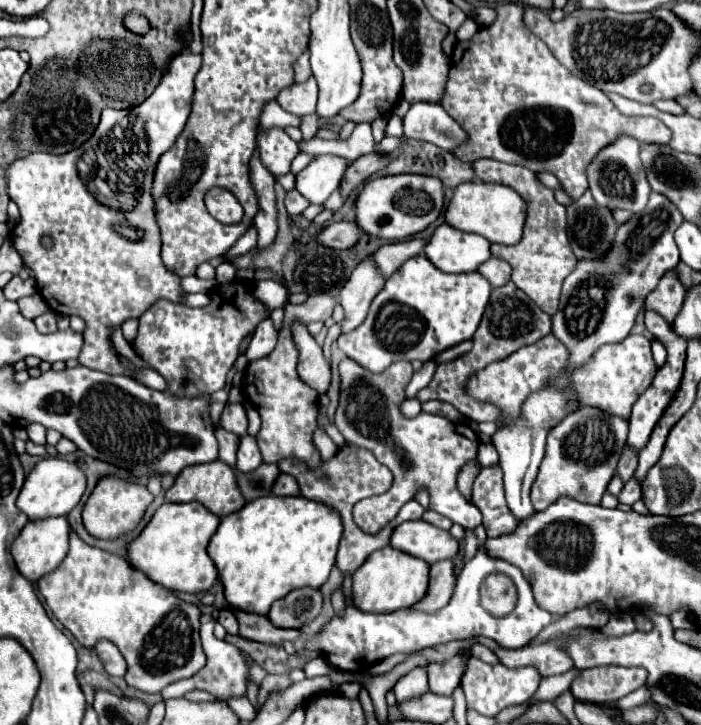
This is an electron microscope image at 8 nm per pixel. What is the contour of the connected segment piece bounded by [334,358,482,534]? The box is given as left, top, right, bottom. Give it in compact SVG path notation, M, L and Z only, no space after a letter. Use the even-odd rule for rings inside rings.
M350 358L340 362L342 390L334 424L346 442L372 450L376 460L388 466L394 474L394 484L388 492L364 498L354 506L354 520L362 530L374 534L386 526L408 500L414 498L420 486L424 486L430 492L430 508L434 512L450 518L466 530L472 530L482 524L482 514L458 492L456 476L468 460L476 460L480 444L478 434L468 424L454 424L442 416L426 412L420 412L416 418L404 418L398 406L406 398L404 388L410 382L412 372L410 362L394 362L384 374L372 374Z

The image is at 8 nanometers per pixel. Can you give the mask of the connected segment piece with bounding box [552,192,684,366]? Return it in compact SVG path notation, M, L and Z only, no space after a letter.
M652 192L648 206L642 212L634 214L628 222L618 226L616 238L610 246L608 254L604 254L604 258L598 258L598 260L580 258L578 260L576 268L564 280L560 306L558 306L556 316L552 318L552 334L568 346L572 366L578 366L586 358L590 358L598 346L608 344L608 342L620 342L622 338L626 338L630 334L638 312L644 306L644 298L658 286L660 278L672 266L676 266L680 262L678 246L674 242L674 230L680 226L682 220L684 220L682 214L668 198Z

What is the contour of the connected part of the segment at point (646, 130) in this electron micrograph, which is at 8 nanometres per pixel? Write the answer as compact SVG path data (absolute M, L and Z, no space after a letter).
M500 4L496 6L496 12L498 18L492 26L480 28L472 40L457 42L452 54L452 68L442 106L468 132L468 142L460 146L460 150L454 150L458 158L464 162L492 158L506 164L526 166L532 172L550 172L560 180L564 192L576 200L588 190L588 162L592 162L592 156L608 146L608 142L616 142L620 134L632 134L632 138L642 144L670 142L672 134L658 118L624 116L602 90L568 74L568 70L556 62L548 46L524 28L524 8L520 4Z

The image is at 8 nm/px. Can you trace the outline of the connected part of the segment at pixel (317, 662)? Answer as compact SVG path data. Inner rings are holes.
M318 656L318 658L310 660L310 662L304 666L304 672L306 672L308 678L312 678L312 676L322 676L322 674L330 674L330 672L332 672L332 666L330 666L322 656Z

